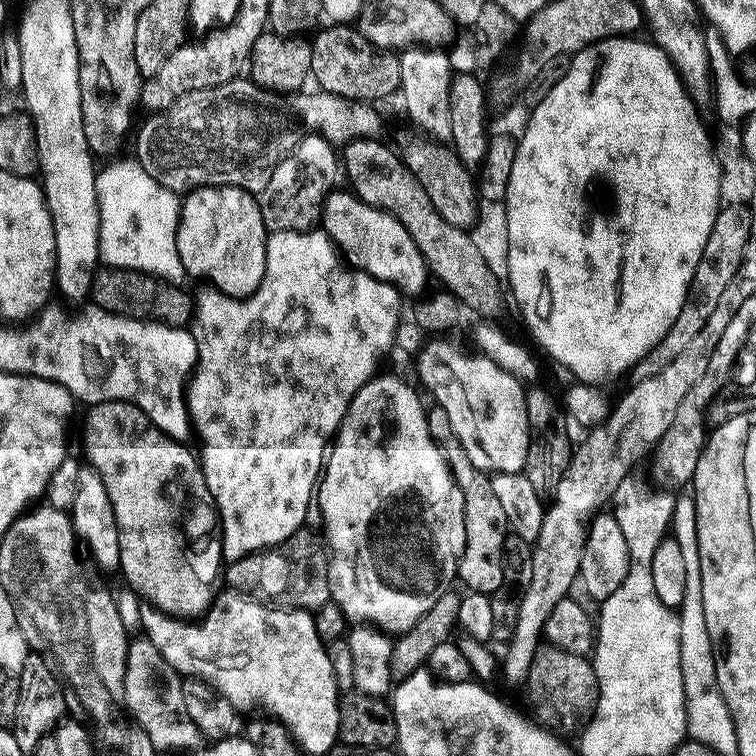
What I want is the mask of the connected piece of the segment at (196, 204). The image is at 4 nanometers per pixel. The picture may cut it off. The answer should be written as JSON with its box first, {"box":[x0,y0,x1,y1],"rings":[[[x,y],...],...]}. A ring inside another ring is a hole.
{"box":[176,188,270,300],"rings":[[[195,188],[194,191],[187,193],[183,197],[180,205],[180,221],[178,222],[178,230],[176,231],[176,241],[178,242],[178,258],[182,258],[182,266],[185,273],[189,277],[205,276],[209,280],[211,287],[217,292],[225,292],[226,295],[234,297],[235,300],[245,300],[248,296],[252,296],[258,290],[258,286],[264,277],[266,270],[266,246],[268,245],[268,237],[270,233],[262,222],[262,214],[257,197],[253,193],[246,192],[240,188]]]}

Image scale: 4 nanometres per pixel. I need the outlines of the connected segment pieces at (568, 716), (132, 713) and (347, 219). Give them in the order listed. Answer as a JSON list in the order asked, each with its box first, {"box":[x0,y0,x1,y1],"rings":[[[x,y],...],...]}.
[{"box":[526,642,600,737],"rings":[[[549,642],[541,643],[537,648],[530,662],[526,687],[528,700],[536,711],[535,719],[561,737],[575,737],[583,732],[596,713],[600,687],[593,661],[586,656],[570,654],[570,650],[562,650]]]},{"box":[123,638,201,750],"rings":[[[146,638],[133,639],[128,646],[124,667],[123,705],[131,719],[150,738],[157,750],[164,748],[192,748],[201,743],[198,726],[190,722],[186,714],[186,702],[182,699],[184,680],[180,673],[158,654],[158,646]]]},{"box":[320,188,430,298],"rings":[[[336,188],[329,191],[329,194],[324,199],[324,204],[321,208],[320,226],[323,232],[330,237],[333,244],[336,245],[337,249],[346,257],[349,265],[368,272],[376,280],[393,284],[405,297],[412,296],[411,298],[416,298],[425,291],[425,289],[423,290],[424,283],[430,280],[430,276],[426,271],[422,254],[418,250],[418,246],[414,246],[414,240],[406,234],[406,228],[389,212],[370,206],[347,189],[344,191]]]}]

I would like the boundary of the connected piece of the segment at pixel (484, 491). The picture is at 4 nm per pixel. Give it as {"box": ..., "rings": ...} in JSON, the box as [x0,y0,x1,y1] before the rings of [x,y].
{"box":[427,406,510,594],"rings":[[[438,406],[427,409],[428,429],[430,438],[440,447],[444,461],[452,476],[458,482],[464,499],[464,525],[466,526],[466,542],[464,553],[458,561],[458,580],[464,583],[465,589],[485,594],[495,594],[505,587],[504,583],[504,540],[510,534],[506,514],[498,498],[494,495],[489,473],[479,472],[474,461],[468,457],[465,445],[456,437],[455,430],[450,426],[450,418],[446,410]]]}

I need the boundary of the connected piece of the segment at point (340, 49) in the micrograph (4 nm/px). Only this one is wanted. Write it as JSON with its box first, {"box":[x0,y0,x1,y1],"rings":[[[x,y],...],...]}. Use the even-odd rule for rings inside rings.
{"box":[310,22,400,102],"rings":[[[336,22],[328,27],[332,28],[321,27],[315,33],[316,40],[311,41],[310,76],[313,81],[316,79],[319,91],[349,102],[376,102],[372,100],[384,100],[399,93],[400,56],[395,51],[376,48],[347,23]]]}

